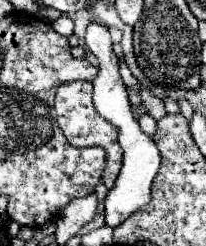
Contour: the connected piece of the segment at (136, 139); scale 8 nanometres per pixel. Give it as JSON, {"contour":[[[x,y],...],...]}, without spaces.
{"contour":[[[89,23],[87,33],[85,33],[85,43],[87,43],[87,49],[99,59],[99,79],[93,81],[93,103],[95,103],[95,109],[101,113],[101,117],[105,117],[109,123],[113,123],[117,127],[119,145],[123,149],[121,173],[119,173],[119,177],[115,181],[115,187],[105,197],[105,225],[115,229],[131,213],[135,213],[137,209],[147,205],[147,201],[151,197],[149,195],[151,183],[153,183],[153,179],[155,179],[155,175],[159,171],[161,157],[159,157],[157,145],[153,145],[153,139],[141,131],[139,123],[135,121],[135,117],[131,113],[131,103],[127,99],[125,83],[123,83],[123,79],[119,75],[117,57],[115,57],[113,47],[111,47],[109,29],[99,25],[99,23]]]}

